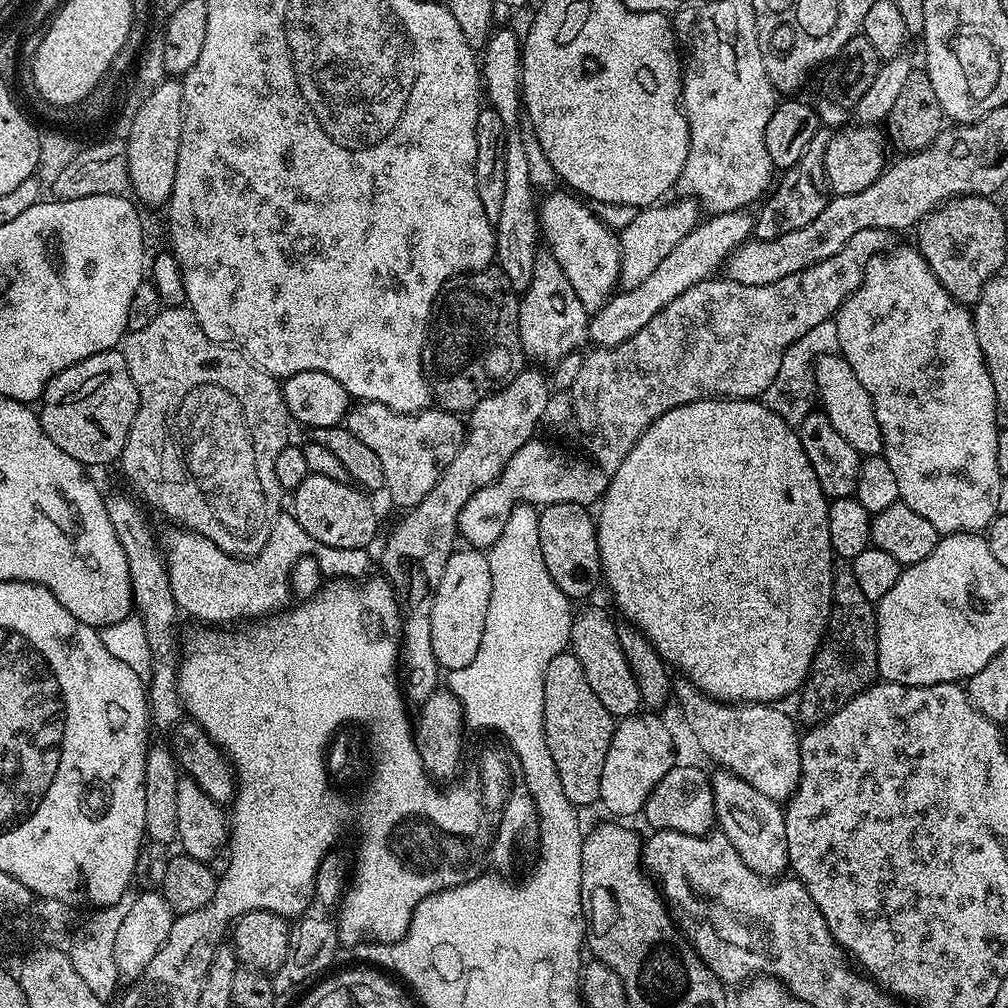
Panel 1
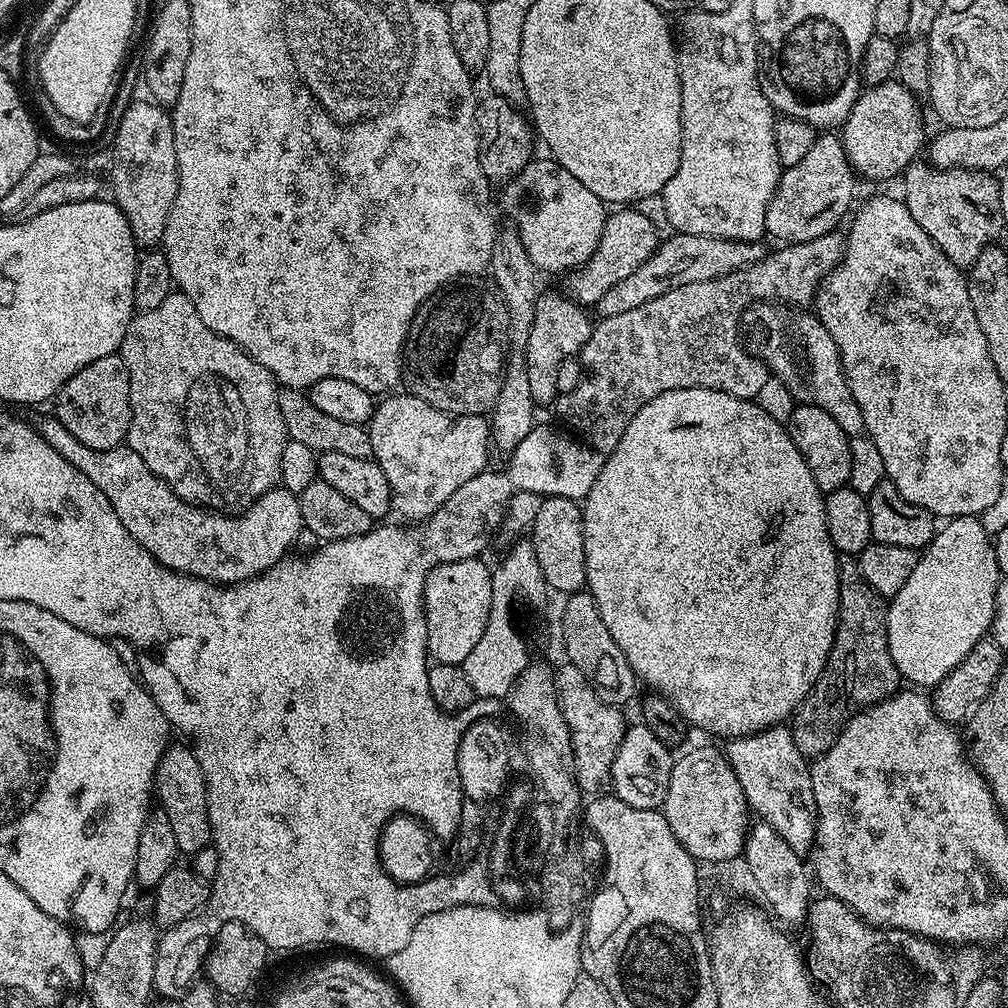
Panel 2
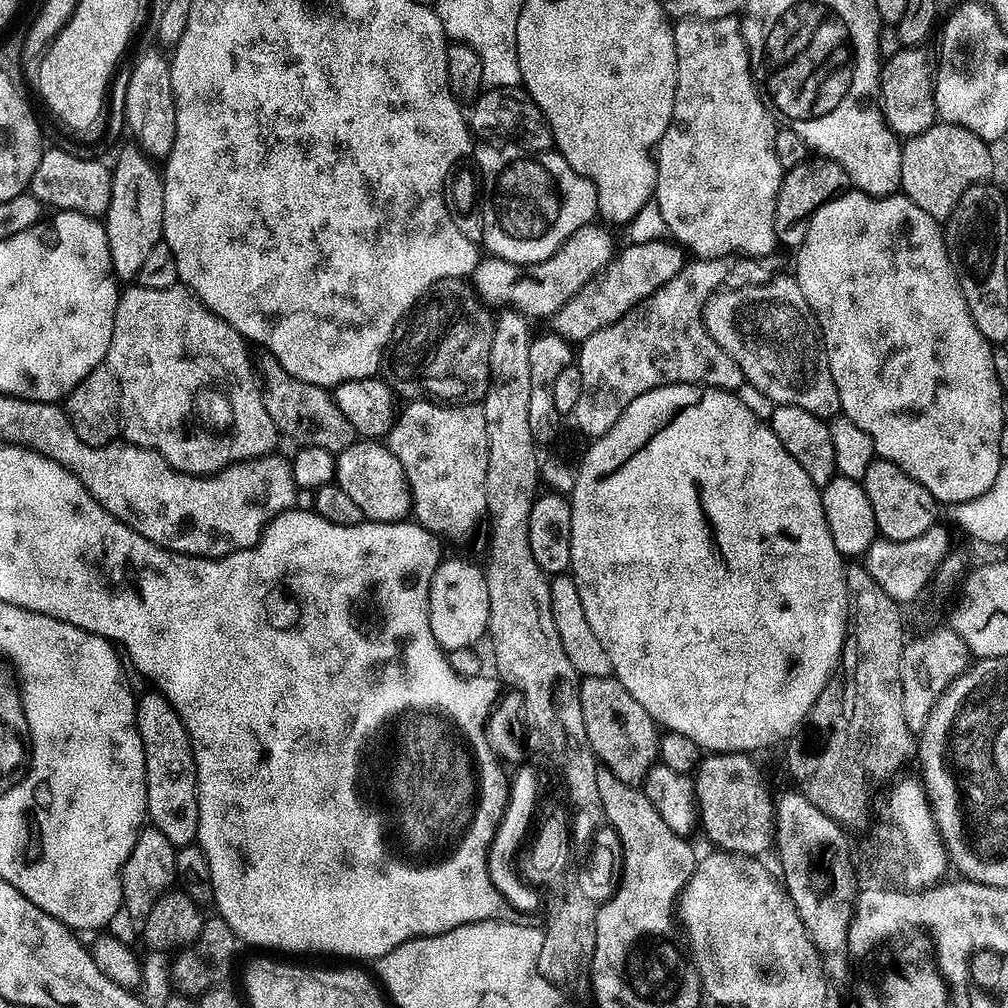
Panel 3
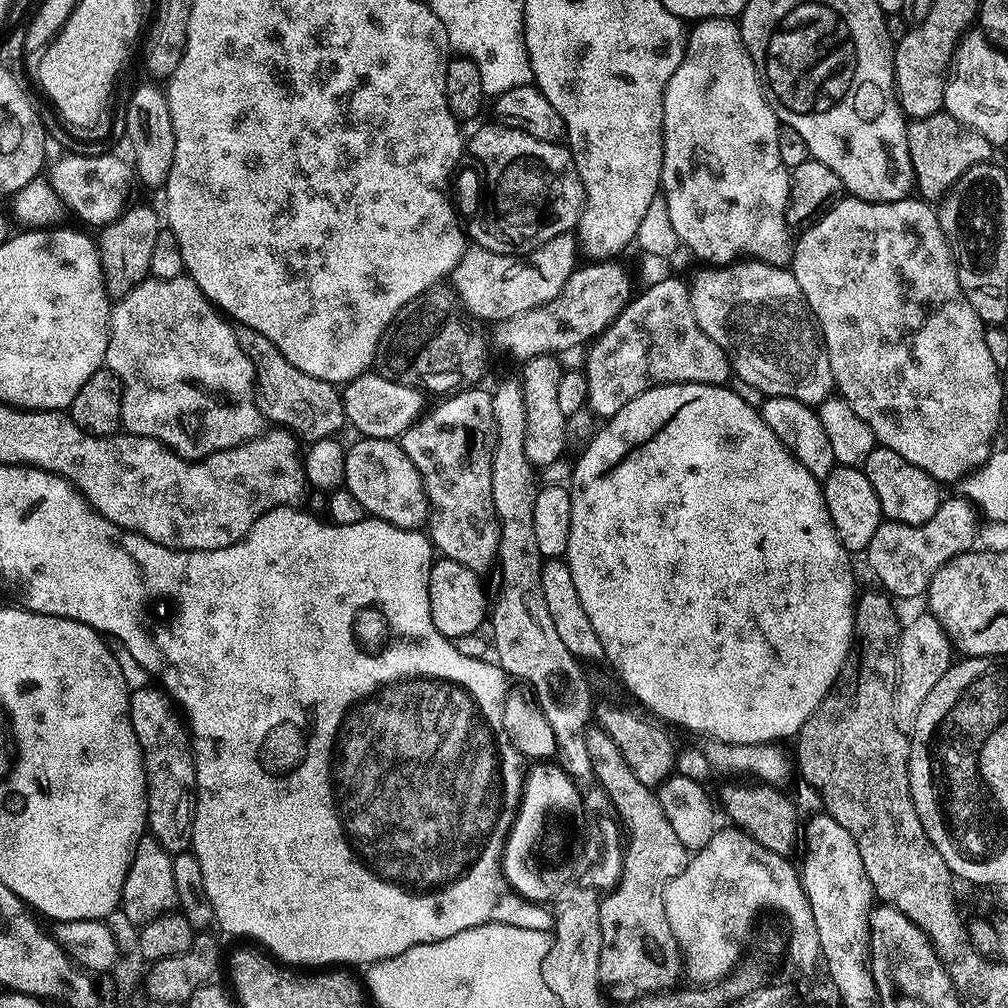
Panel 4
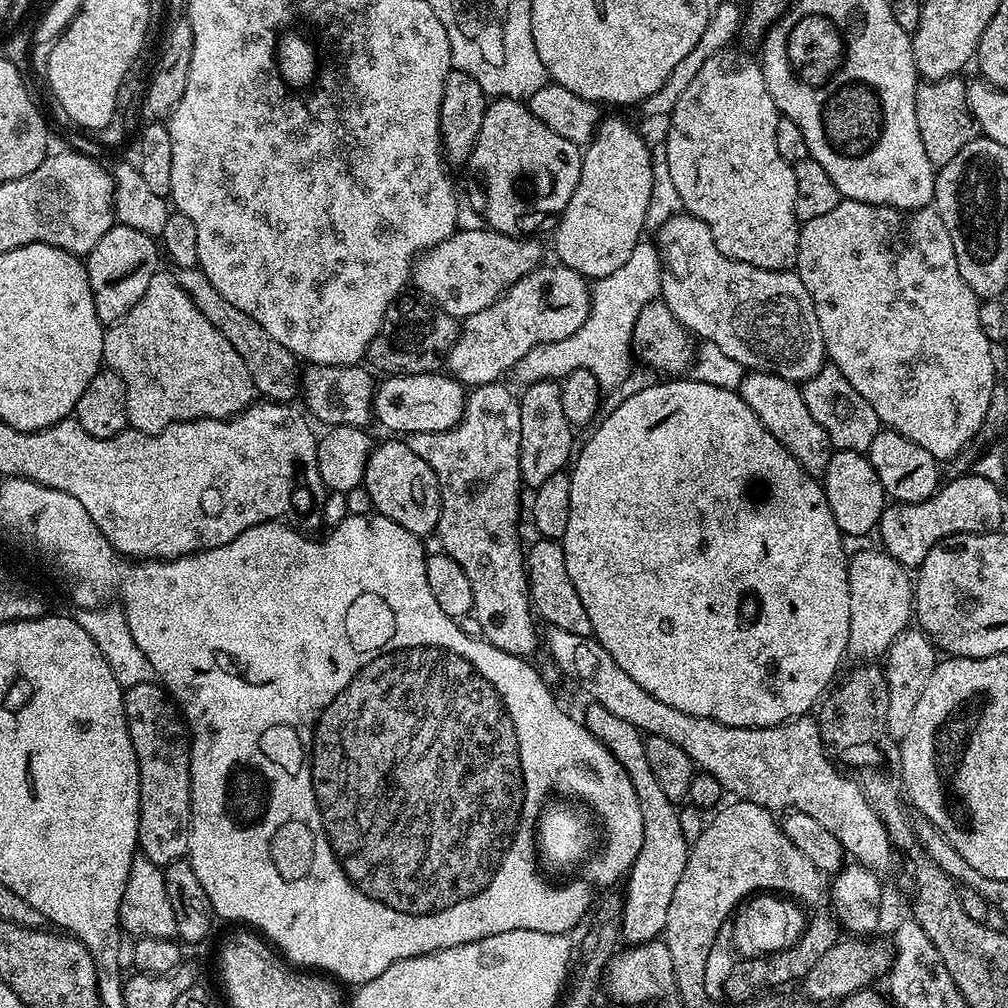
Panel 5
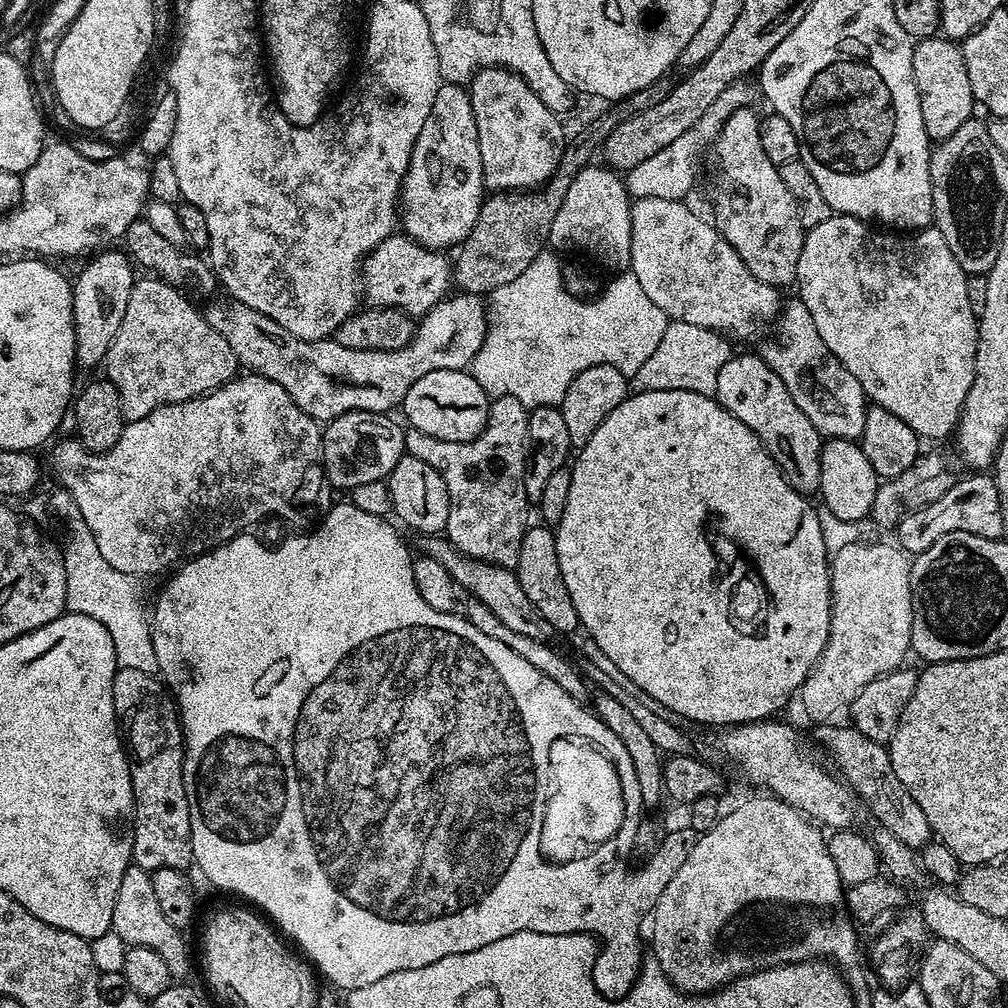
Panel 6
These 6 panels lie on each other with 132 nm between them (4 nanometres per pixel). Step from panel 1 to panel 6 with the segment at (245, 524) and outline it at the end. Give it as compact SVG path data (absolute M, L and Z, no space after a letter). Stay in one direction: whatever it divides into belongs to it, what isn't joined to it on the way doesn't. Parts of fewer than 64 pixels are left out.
M137 279L132 285L122 326L118 326L102 365L103 371L108 371L105 372L106 378L118 390L125 421L141 420L167 404L181 404L183 400L212 392L227 384L238 372L238 361L234 350L230 350L230 342L226 342L226 338L222 338L222 334L210 326L203 311L199 307L196 309L185 293L165 280L144 279L148 280Z

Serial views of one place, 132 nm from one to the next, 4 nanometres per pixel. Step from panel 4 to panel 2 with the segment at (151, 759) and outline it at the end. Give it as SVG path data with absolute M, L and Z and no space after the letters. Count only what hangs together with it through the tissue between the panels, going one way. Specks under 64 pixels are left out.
M187 743L184 744L172 744L161 751L161 760L155 764L154 796L159 807L164 809L166 818L170 818L178 850L191 858L198 850L211 845L212 831L208 821L208 791L202 778L202 766L198 766L195 751Z

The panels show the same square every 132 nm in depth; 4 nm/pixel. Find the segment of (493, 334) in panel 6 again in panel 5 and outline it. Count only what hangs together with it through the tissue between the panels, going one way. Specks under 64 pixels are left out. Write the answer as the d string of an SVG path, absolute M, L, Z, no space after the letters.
M641 242L636 245L634 254L626 266L618 266L614 274L601 276L591 285L592 310L586 322L569 340L555 344L540 344L532 348L517 362L514 376L524 380L525 385L539 380L563 381L575 368L589 367L593 362L592 351L604 344L604 364L608 368L629 367L628 355L634 352L634 337L638 316L647 304L653 303L661 295L660 277L662 265L660 253L655 243Z

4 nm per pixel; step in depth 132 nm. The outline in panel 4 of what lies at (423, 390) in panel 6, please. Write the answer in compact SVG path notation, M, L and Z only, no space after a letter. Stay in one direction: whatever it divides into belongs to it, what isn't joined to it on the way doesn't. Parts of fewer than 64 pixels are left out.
M369 370L363 376L343 385L344 415L347 423L353 424L360 431L361 437L396 440L411 424L415 424L425 411L423 395L425 396L425 393L419 388L395 384Z

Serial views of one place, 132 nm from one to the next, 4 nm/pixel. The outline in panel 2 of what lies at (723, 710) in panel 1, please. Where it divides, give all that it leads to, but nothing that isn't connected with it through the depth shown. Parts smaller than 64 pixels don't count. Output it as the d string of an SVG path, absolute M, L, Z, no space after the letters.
M788 726L767 728L749 736L727 741L726 755L746 794L749 809L763 823L778 830L786 844L798 855L807 855L816 839L816 803L809 761L794 746Z

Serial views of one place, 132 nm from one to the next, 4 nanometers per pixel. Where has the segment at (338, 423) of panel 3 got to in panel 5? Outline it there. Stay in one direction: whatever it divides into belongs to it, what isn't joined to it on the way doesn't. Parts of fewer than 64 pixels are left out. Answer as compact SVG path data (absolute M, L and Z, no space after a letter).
M199 266L180 268L178 279L182 290L186 290L190 302L194 302L198 310L202 310L202 315L210 321L210 326L214 326L214 330L218 330L218 334L222 334L222 338L226 338L226 342L230 342L230 346L238 350L248 371L251 387L255 391L257 388L266 395L263 397L272 402L295 401L295 396L298 396L298 368L296 372L295 364L298 362L291 350L283 348L277 340L270 338L270 334L266 334L266 330L258 326L258 322L254 322L254 318L250 318L246 310L238 310L234 302L226 302L226 298L218 294L218 290L214 288L214 282L206 278L206 274Z

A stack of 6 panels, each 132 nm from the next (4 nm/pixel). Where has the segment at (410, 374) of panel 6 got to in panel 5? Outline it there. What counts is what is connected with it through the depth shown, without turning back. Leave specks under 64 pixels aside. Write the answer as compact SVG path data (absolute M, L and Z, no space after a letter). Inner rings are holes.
M561 267L559 271L556 276L557 286L568 288L566 304L561 308L547 304L534 289L517 282L503 296L486 306L486 310L478 310L478 314L463 317L458 335L446 353L447 371L465 386L494 384L503 377L500 376L503 372L511 373L517 362L532 348L569 340L583 326L592 310L590 284L573 268ZM309 363L306 368L305 372L304 369L302 372L302 396L305 396L303 407L313 417L316 415L324 426L364 426L367 425L368 419L373 419L377 385L372 384L373 373L367 367L354 364Z

